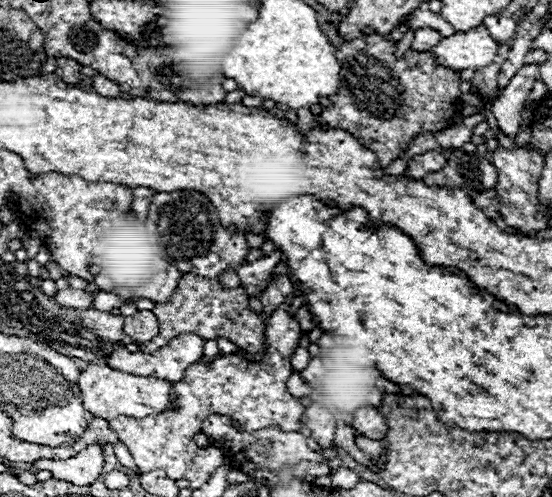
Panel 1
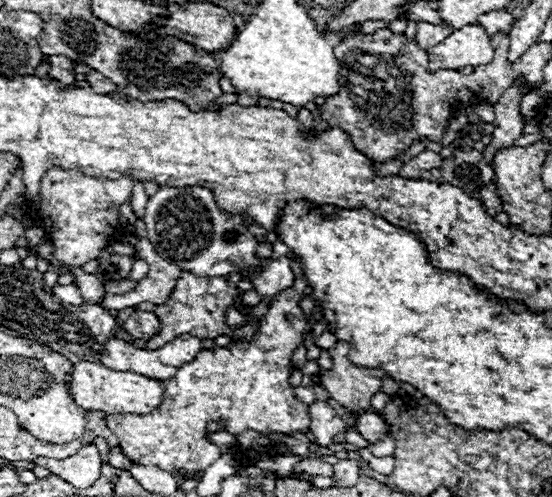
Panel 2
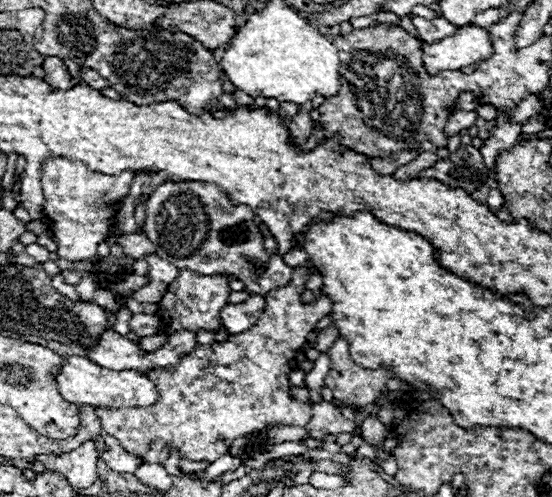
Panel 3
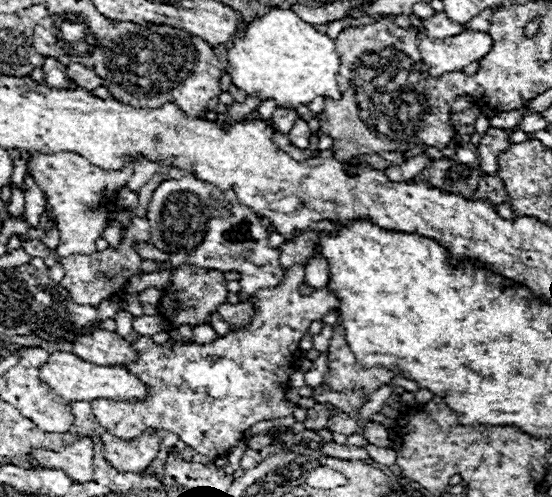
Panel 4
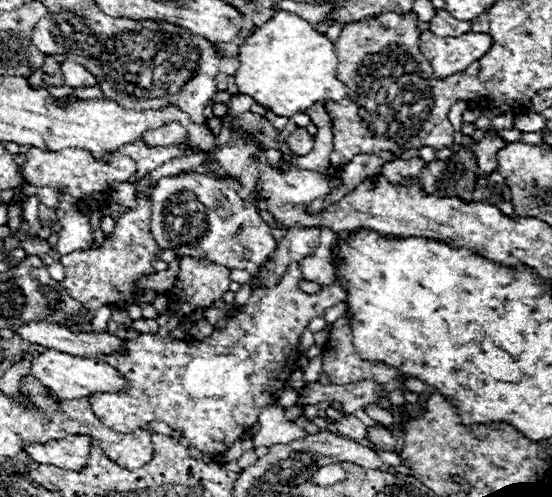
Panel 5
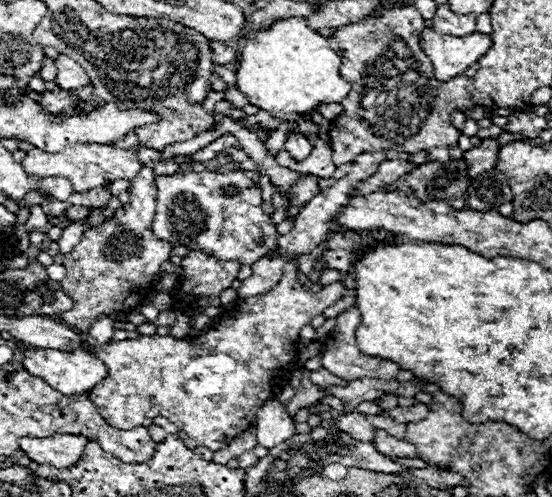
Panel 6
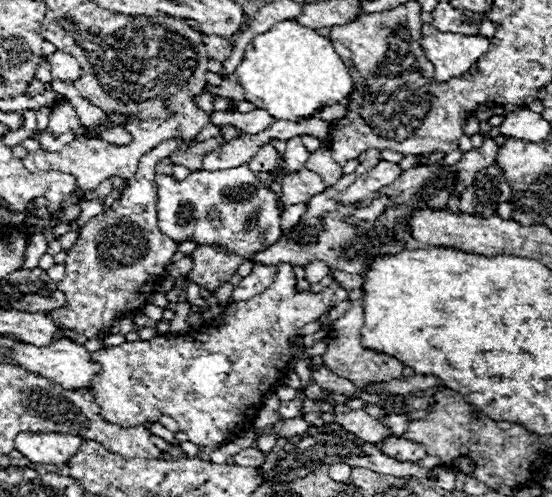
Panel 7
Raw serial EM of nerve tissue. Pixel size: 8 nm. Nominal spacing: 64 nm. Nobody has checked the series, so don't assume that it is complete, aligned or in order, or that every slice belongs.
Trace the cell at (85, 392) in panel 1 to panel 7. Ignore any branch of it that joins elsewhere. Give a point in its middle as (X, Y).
(68, 364)

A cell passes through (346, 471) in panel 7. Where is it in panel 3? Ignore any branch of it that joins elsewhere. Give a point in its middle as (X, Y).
(318, 480)

